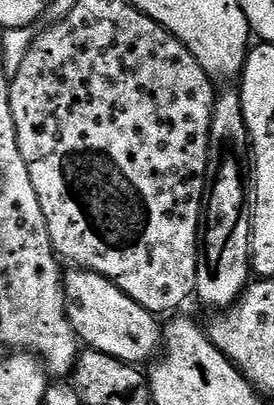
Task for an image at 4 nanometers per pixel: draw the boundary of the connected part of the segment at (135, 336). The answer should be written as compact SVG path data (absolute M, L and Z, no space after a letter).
M83 269L69 270L66 275L66 294L74 304L70 311L72 326L76 329L76 334L91 350L101 351L110 357L120 359L123 363L133 365L144 365L144 362L162 347L162 327L159 327L157 316L151 315L142 305L138 305L122 289L114 286L109 279L102 277L93 271Z

